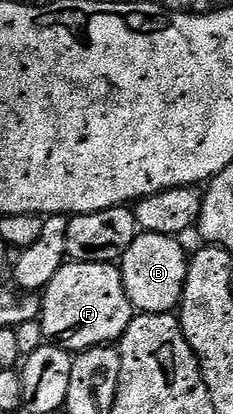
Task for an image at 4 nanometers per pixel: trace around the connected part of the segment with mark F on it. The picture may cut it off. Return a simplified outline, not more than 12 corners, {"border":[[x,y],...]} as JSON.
{"border":[[66,261],[40,299],[46,339],[116,343],[135,313],[111,262]]}

